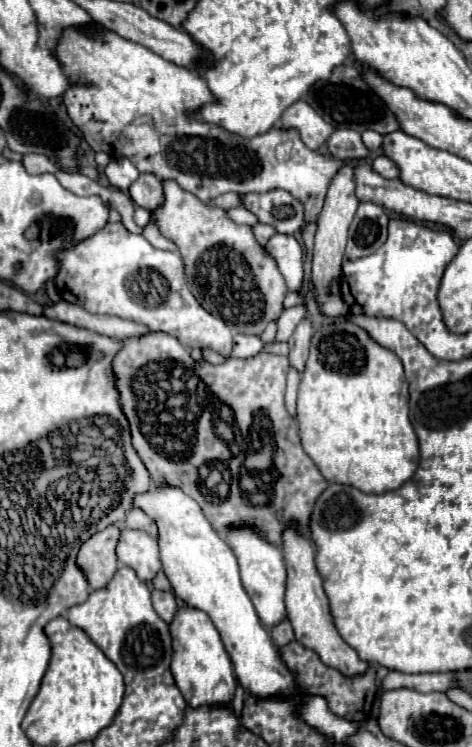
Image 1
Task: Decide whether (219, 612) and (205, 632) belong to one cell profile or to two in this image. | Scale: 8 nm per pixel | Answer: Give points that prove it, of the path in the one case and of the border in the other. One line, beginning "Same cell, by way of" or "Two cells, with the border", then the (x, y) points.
Two cells, with the border (182, 604), (201, 609), (210, 616), (212, 623), (220, 632), (220, 639), (222, 639), (222, 643), (224, 643), (224, 647), (232, 662)

